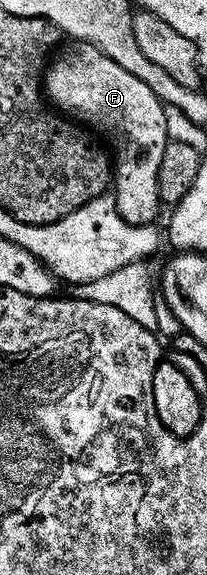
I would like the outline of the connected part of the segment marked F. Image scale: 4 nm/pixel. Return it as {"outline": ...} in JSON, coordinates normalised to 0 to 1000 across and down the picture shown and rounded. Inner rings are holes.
{"outline":[[[357,71],[333,78],[353,80],[324,82],[314,89],[300,85],[232,110],[208,137],[213,162],[280,193],[309,195],[338,207],[406,216],[473,235],[512,233],[546,245],[536,261],[556,270],[556,280],[541,283],[541,315],[556,318],[575,376],[643,393],[754,388],[758,370],[787,365],[768,341],[768,285],[787,280],[787,257],[826,243],[816,212],[797,207],[807,186],[768,174],[768,167],[749,167],[749,160],[729,160],[729,153],[710,153],[710,146],[691,146],[691,139],[633,132],[633,125],[609,125],[575,111],[556,111],[556,104],[536,104],[536,97],[517,97],[478,83],[459,83],[430,73]]]}

